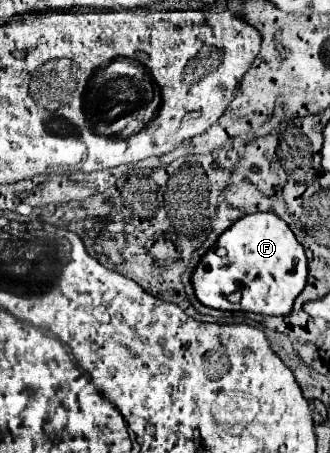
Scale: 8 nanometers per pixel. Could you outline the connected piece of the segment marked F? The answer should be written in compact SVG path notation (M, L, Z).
M273 213L245 215L219 235L217 245L227 249L225 257L203 255L191 275L195 297L203 305L263 315L291 313L293 301L307 281L307 257L285 221Z

